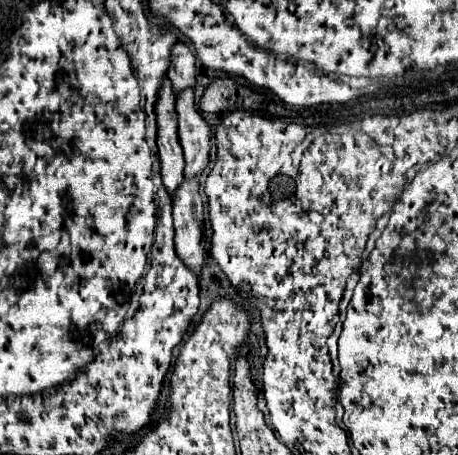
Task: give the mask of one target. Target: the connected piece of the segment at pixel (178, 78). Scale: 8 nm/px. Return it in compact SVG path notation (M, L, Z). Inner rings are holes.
M177 42L173 46L173 54L171 54L171 68L169 68L169 80L173 86L175 96L181 94L187 88L195 86L195 76L197 76L197 68L195 68L195 56L189 50L189 46L185 46L183 42Z

